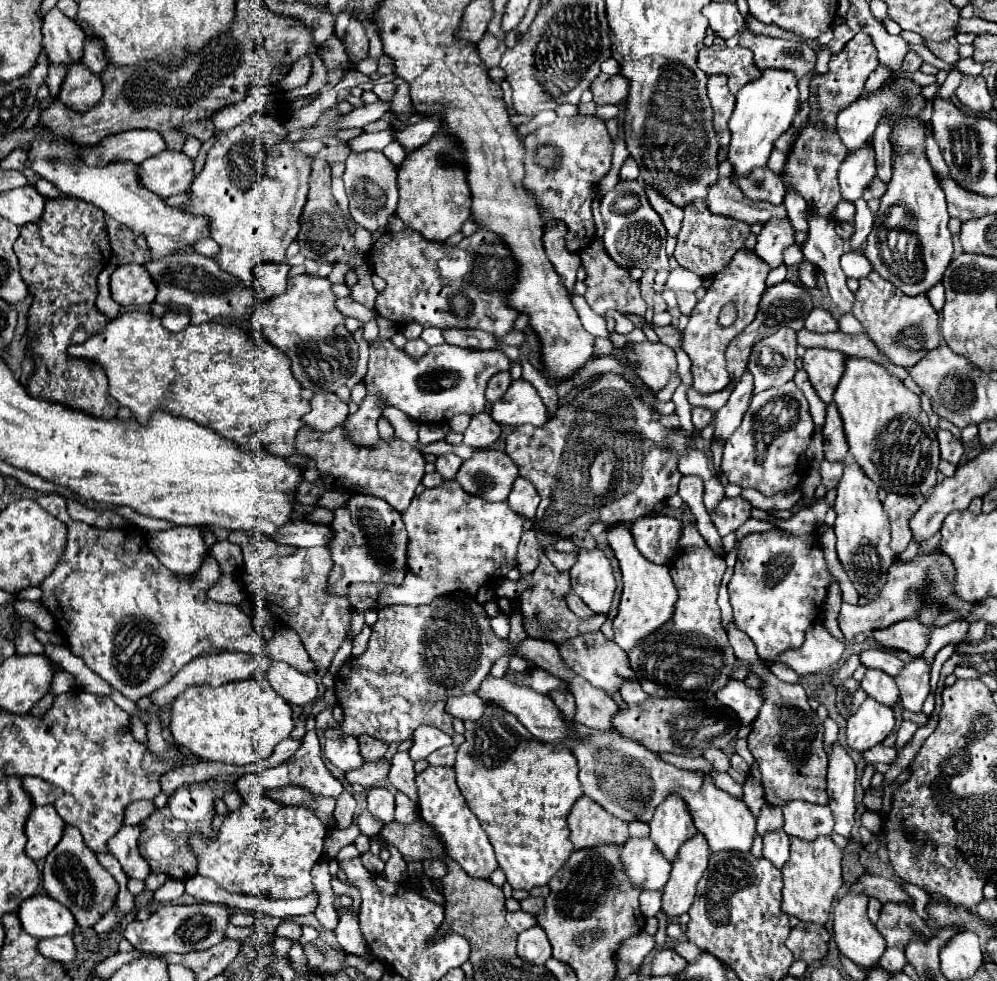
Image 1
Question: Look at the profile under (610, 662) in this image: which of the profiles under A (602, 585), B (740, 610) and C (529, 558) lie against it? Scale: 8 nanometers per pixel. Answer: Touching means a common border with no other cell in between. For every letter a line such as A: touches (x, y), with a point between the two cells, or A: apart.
A: apart
B: apart
C: apart

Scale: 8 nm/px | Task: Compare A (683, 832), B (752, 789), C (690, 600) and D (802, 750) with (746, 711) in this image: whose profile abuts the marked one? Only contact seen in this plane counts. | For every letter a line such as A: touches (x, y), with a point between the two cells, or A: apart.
A: apart
B: apart
C: touches (721, 688)
D: touches (760, 707)

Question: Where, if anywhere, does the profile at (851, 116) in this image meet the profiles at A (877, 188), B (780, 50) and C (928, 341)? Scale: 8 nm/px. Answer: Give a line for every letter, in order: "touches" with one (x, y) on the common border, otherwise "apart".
A: touches (885, 191)
B: apart
C: touches (895, 286)

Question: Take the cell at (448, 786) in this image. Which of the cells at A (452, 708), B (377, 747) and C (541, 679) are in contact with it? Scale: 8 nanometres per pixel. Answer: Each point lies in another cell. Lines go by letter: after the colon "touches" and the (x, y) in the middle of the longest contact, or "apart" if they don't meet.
A: apart
B: apart
C: apart

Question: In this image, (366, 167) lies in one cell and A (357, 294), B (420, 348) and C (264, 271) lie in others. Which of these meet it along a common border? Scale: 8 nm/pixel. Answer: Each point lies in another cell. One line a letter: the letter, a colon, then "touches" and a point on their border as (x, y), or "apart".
A: apart
B: apart
C: apart

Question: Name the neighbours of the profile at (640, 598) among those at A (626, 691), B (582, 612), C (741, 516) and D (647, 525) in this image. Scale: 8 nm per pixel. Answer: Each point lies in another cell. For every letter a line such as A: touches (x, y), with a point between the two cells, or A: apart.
A: apart
B: apart
C: apart
D: touches (641, 553)

